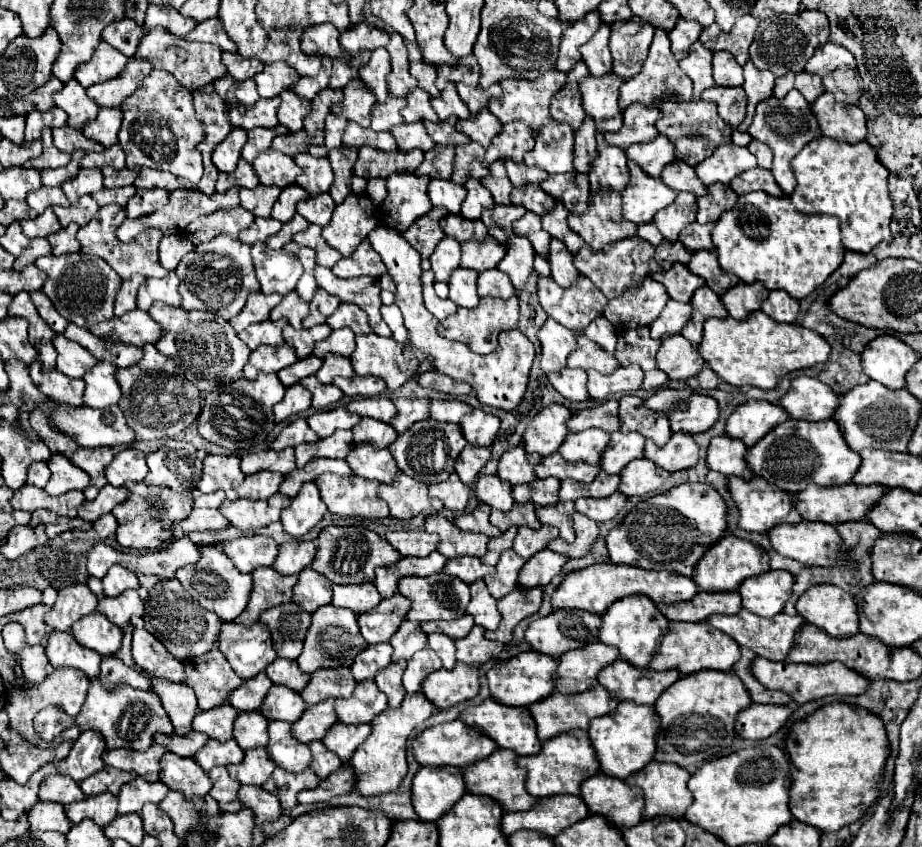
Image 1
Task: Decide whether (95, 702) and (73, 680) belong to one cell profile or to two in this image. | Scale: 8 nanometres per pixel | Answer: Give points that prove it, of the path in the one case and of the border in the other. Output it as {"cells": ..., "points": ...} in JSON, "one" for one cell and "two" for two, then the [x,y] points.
{"cells":"two","points":[[74,718],[78,716],[78,713],[80,713],[80,711],[82,710],[82,705],[86,700],[90,678]]}

